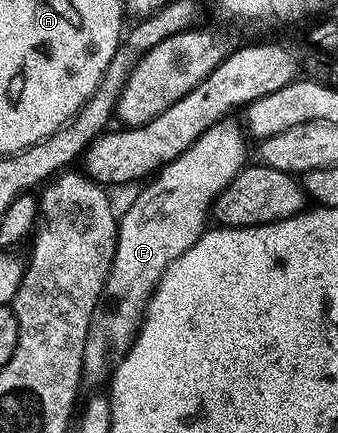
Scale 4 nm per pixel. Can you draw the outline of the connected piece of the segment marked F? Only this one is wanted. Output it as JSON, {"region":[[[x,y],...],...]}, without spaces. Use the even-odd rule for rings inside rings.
{"region":[[[219,121],[198,137],[186,153],[182,153],[174,161],[170,161],[159,171],[155,172],[153,183],[145,182],[136,200],[125,209],[124,215],[119,216],[118,230],[116,232],[116,252],[112,262],[112,270],[108,273],[106,284],[107,298],[112,298],[110,307],[101,306],[92,317],[92,324],[86,333],[86,349],[82,353],[83,382],[100,383],[109,378],[115,372],[116,367],[124,360],[124,355],[132,347],[132,340],[136,338],[136,332],[142,322],[142,316],[147,308],[149,298],[155,291],[158,281],[164,275],[164,271],[190,245],[200,240],[206,231],[204,222],[209,222],[212,202],[234,181],[234,177],[245,166],[244,137],[245,132],[229,121]]]}

